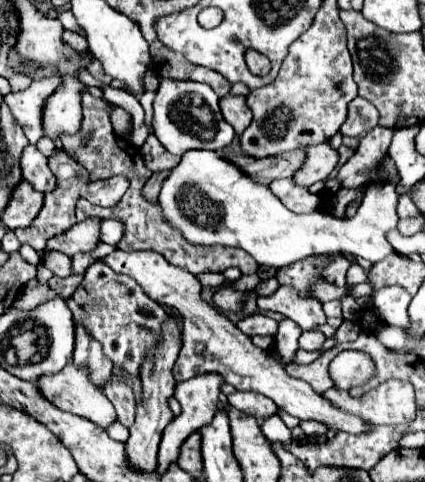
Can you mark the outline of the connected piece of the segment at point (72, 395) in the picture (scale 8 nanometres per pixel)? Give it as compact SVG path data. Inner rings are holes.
M67 364L61 372L57 374L51 374L51 376L41 376L37 380L37 388L39 392L53 404L63 411L83 416L92 422L95 422L97 426L107 430L109 422L113 422L117 418L115 410L113 410L113 404L107 400L107 396L89 382L87 378L87 370L83 366L75 366L75 364Z

